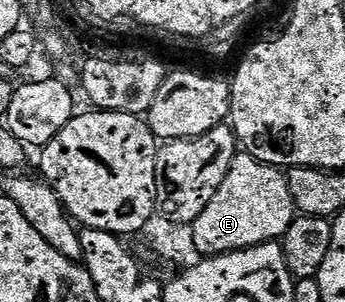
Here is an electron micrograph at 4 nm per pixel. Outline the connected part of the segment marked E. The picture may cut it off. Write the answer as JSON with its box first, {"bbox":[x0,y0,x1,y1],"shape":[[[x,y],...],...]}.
{"bbox":[191,151,294,258],"shape":[[[241,151],[231,163],[231,171],[227,171],[227,179],[223,179],[223,187],[219,187],[215,199],[211,199],[211,203],[203,207],[203,215],[199,215],[199,219],[193,221],[191,228],[195,247],[202,258],[208,258],[219,256],[221,253],[239,252],[242,249],[253,248],[257,244],[280,242],[291,227],[294,216],[288,176],[278,166],[268,165],[258,157]]]}

